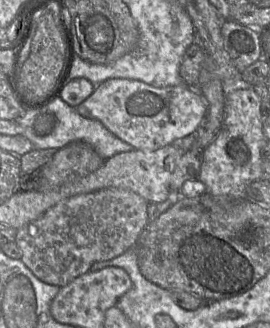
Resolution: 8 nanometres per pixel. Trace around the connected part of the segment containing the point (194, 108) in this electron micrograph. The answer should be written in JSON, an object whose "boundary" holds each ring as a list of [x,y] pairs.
{"boundary":[[[113,78],[97,85],[76,110],[85,118],[100,121],[134,149],[153,151],[195,133],[208,105],[198,90],[187,85],[158,88],[139,80]]]}

